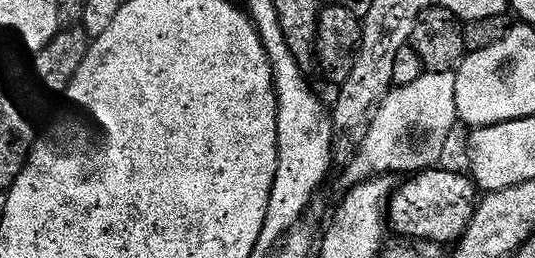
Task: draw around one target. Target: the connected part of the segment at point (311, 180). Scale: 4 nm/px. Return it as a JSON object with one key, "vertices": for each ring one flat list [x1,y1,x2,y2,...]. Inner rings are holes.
{"vertices":[[290,72,287,79,295,84,291,88,291,100,299,113,290,116,287,110,279,113,279,161,277,178,273,182,273,194,269,198,268,225,283,224,291,226,296,223,295,212,303,212,311,195,323,184,323,179,331,172,333,157,333,124,323,117,323,104,315,96,310,96,299,83,305,80,304,73]]}

